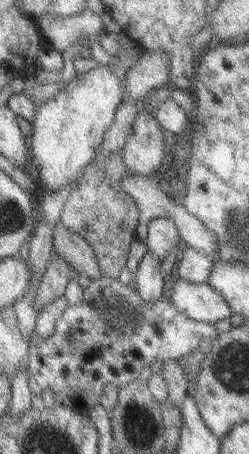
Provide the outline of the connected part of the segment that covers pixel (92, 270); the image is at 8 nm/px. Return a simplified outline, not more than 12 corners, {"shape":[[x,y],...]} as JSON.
{"shape":[[61,221],[53,251],[81,276],[101,271],[91,245]]}

